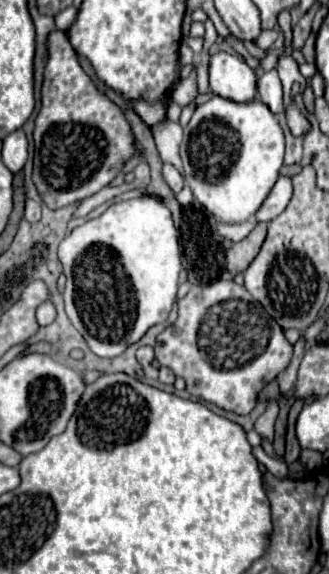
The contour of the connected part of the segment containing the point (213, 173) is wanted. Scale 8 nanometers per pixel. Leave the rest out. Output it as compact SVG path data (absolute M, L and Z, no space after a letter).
M212 95L206 103L196 107L190 123L184 127L184 139L180 145L184 163L184 177L194 197L222 223L242 223L250 219L262 201L268 197L272 185L278 179L284 157L284 133L278 117L260 99L248 103L236 103L220 95Z

